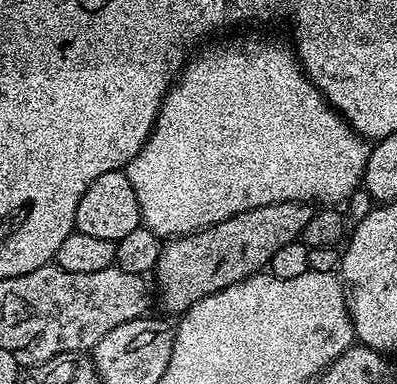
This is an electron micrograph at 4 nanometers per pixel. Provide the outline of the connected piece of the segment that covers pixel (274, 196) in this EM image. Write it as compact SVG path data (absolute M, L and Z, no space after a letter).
M246 36L243 40L222 40L219 44L209 44L202 46L207 48L199 47L182 65L182 71L171 83L170 91L162 100L150 137L141 150L126 163L124 171L128 182L132 182L132 190L136 190L136 202L140 206L145 228L152 230L152 234L159 238L187 236L201 228L211 228L216 222L224 222L241 212L256 210L256 206L272 206L276 202L293 200L313 202L318 206L338 206L341 200L348 199L357 188L359 191L362 175L368 166L371 145L338 115L338 111L327 102L322 91L306 77L295 49L287 41L286 45L282 40L269 40L266 36Z

